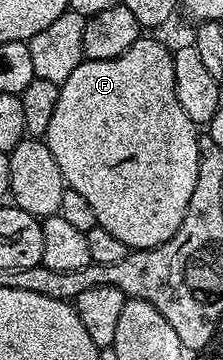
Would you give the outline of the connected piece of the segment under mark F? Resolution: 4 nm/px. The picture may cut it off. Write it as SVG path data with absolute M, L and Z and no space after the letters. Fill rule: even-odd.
M147 38L136 40L134 46L130 46L130 50L126 50L126 54L122 54L118 58L85 59L84 63L78 66L78 70L74 70L74 74L70 74L70 78L66 78L66 82L60 85L58 106L54 106L54 118L50 118L46 137L50 154L54 154L54 162L58 162L58 170L62 170L64 175L65 185L78 190L78 194L82 194L82 198L86 198L86 203L94 209L97 225L110 230L110 234L114 234L114 238L118 238L118 242L122 242L129 250L157 248L159 244L166 242L176 233L178 226L182 226L186 206L190 206L190 194L194 194L194 182L198 182L199 141L197 125L186 116L175 93L173 53L166 45L159 44L156 40L147 40Z

